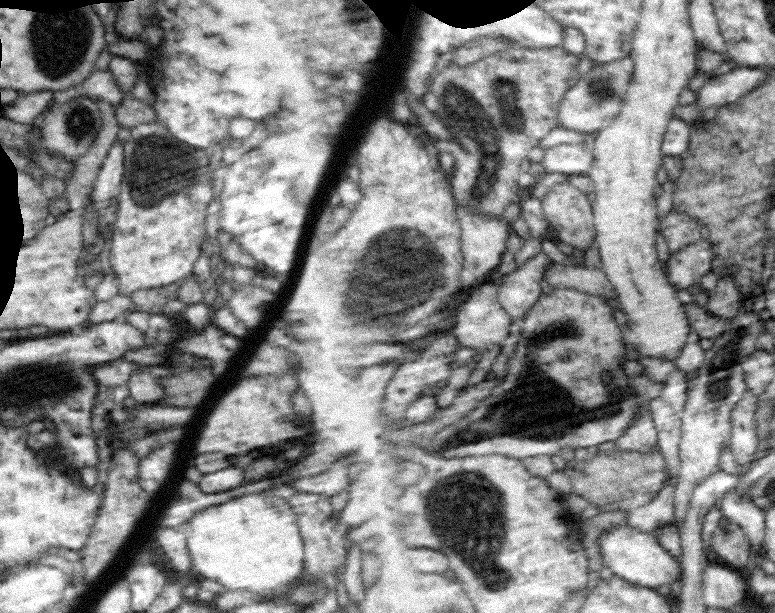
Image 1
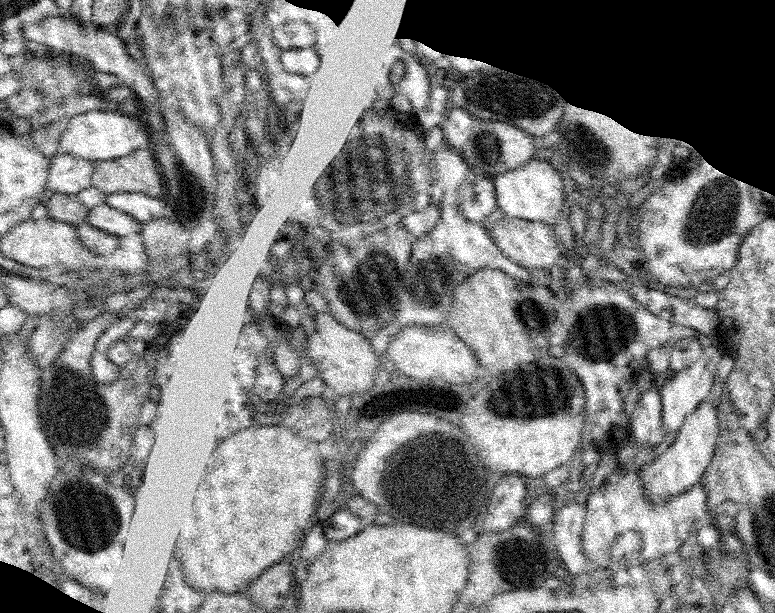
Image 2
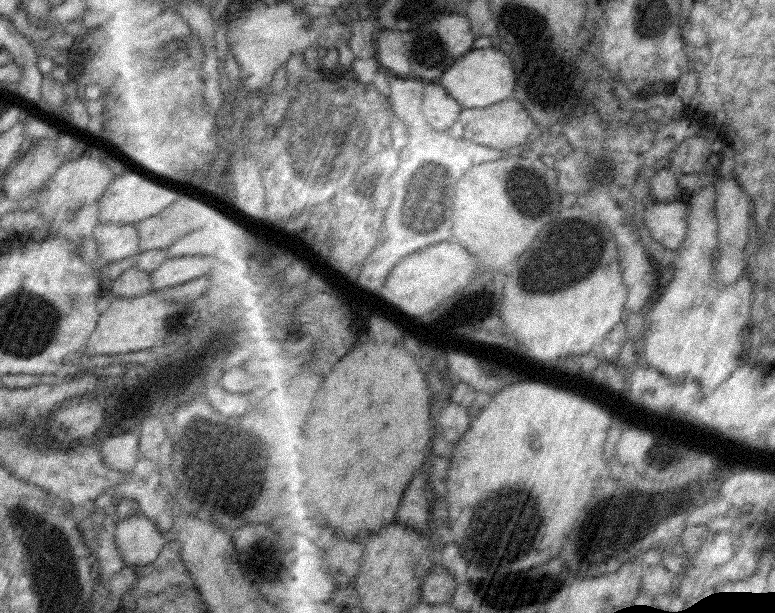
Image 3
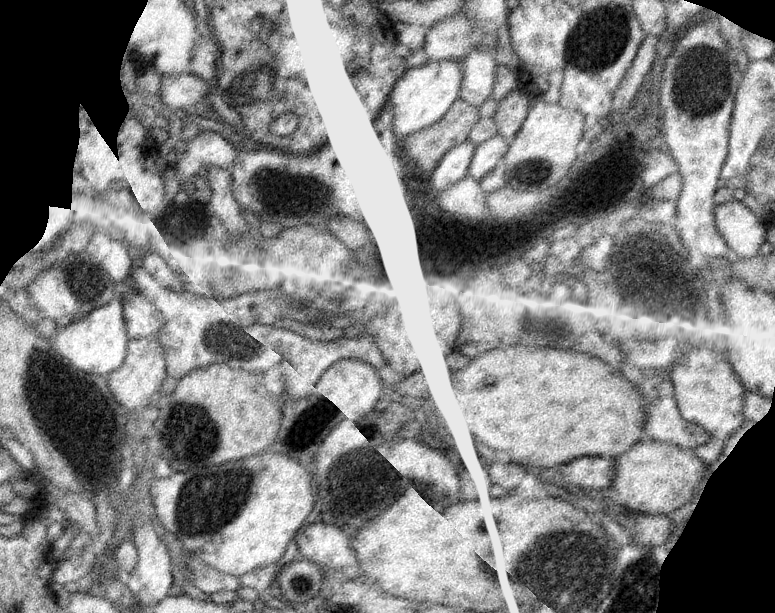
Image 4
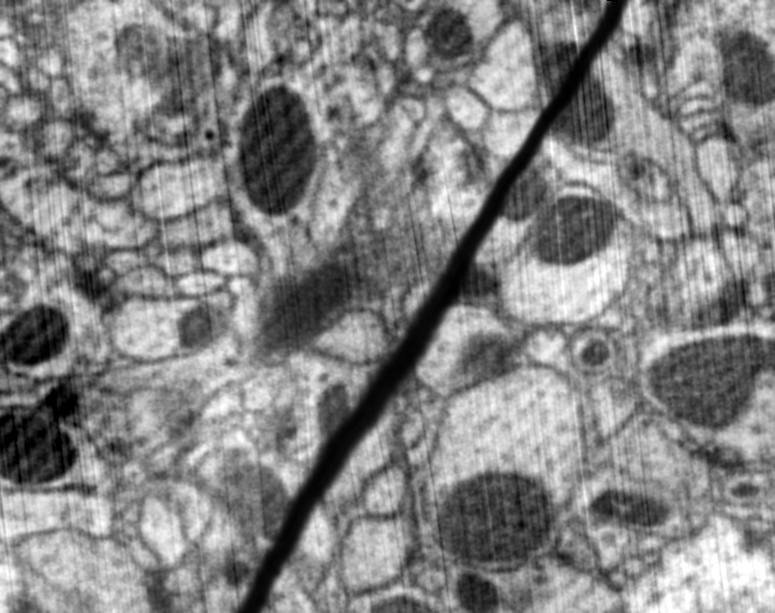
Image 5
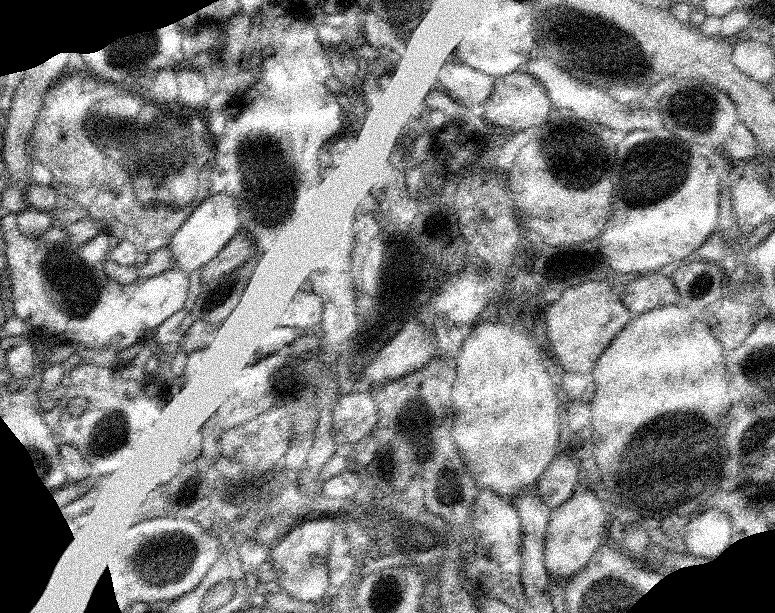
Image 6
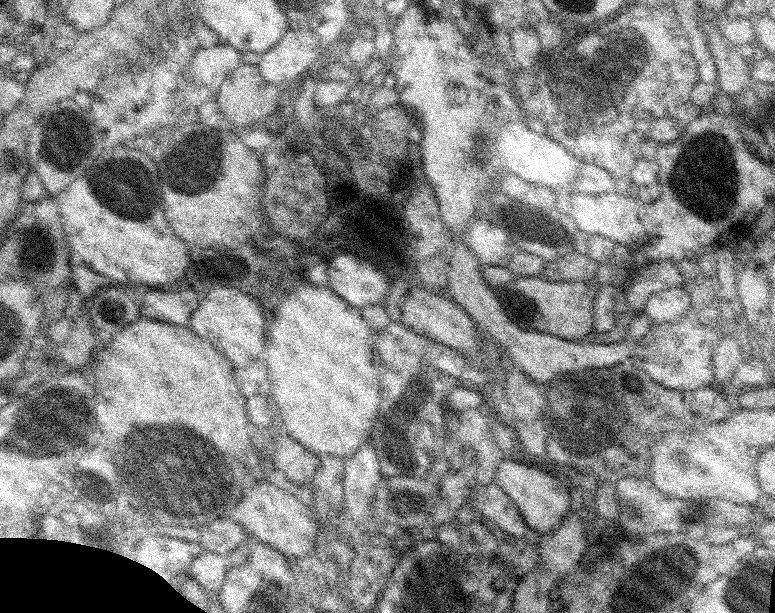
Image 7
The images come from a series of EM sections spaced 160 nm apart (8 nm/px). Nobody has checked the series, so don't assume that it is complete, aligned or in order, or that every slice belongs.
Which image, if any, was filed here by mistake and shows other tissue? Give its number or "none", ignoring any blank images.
1

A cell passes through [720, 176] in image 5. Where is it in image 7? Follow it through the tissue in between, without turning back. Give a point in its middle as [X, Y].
[7, 93]

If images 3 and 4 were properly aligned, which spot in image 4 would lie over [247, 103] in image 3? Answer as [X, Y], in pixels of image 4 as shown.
[254, 175]

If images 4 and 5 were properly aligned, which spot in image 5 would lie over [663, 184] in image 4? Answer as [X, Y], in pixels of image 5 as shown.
[146, 456]

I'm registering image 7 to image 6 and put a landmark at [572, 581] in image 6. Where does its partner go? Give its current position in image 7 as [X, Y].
[298, 573]

